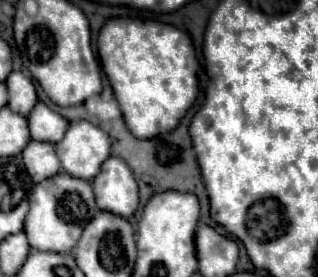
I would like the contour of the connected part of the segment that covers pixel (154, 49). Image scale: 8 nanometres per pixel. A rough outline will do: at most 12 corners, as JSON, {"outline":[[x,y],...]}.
{"outline":[[117,17],[97,49],[129,131],[175,129],[197,97],[191,37]]}

